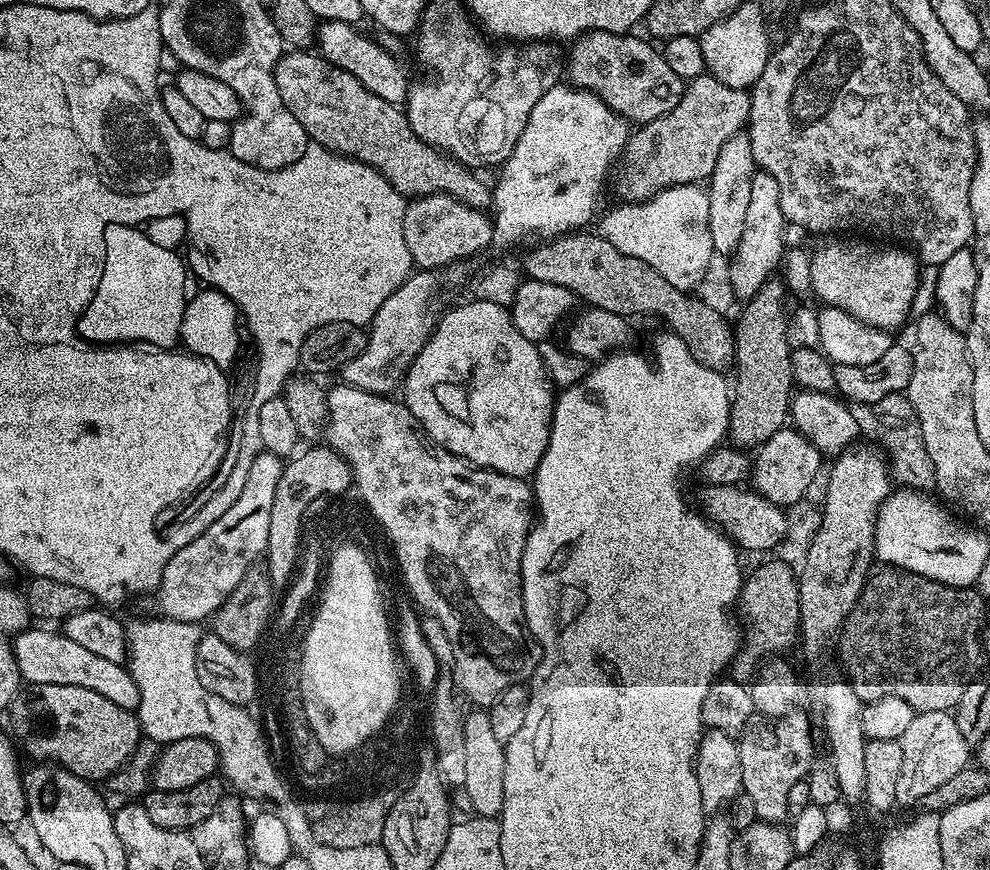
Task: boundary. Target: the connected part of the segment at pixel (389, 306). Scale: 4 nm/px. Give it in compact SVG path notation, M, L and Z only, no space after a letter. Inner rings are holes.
M471 259L456 260L441 268L421 268L413 271L411 276L378 306L378 314L374 314L372 323L367 329L365 349L353 361L342 369L343 383L353 384L367 392L377 394L391 393L391 388L403 381L408 368L412 365L422 346L432 337L432 331L440 321L445 311L444 295L460 288L468 280L472 272ZM387 312L392 312L392 317L387 320Z

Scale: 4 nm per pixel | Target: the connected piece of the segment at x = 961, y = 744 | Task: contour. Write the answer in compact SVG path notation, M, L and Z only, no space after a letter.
M918 712L915 713L910 722L910 727L906 729L906 734L899 739L902 746L902 774L898 777L898 794L896 803L902 809L919 805L926 794L931 794L942 782L947 782L952 775L958 774L958 770L969 767L970 745L966 738L958 730L958 724L952 712Z

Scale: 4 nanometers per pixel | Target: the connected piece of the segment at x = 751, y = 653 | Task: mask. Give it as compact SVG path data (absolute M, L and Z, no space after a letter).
M764 558L760 565L757 566L753 572L749 571L747 575L744 577L744 585L740 588L740 599L738 601L738 609L740 608L740 612L742 615L745 616L746 619L749 620L752 625L749 628L746 628L746 635L743 637L741 646L740 646L740 653L732 659L732 663L730 665L730 676L731 679L735 680L740 684L747 685L749 681L755 677L762 661L765 658L771 657L773 654L784 654L784 651L787 650L788 647L791 646L792 643L797 643L798 637L800 635L800 581L798 579L798 572L797 569L794 567L791 568L790 565L787 564L784 560L768 560L772 558Z

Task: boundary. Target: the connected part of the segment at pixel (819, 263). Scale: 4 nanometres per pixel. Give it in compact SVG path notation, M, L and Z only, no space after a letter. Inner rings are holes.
M860 238L829 240L832 240L829 244L811 253L811 291L817 292L827 307L846 310L873 326L885 330L902 327L908 320L908 311L916 296L916 283L920 280L921 265L917 257L904 246L879 248L876 245L879 243L865 242Z

